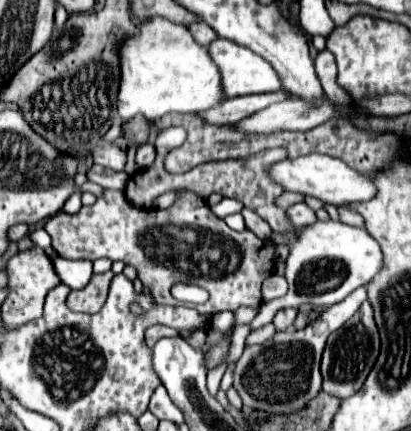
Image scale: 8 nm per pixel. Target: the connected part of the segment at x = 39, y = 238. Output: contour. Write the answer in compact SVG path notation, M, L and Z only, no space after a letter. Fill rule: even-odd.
M34 229L28 237L30 237L30 241L32 241L36 247L42 247L42 249L48 249L48 247L50 247L50 235L48 235L44 229Z

